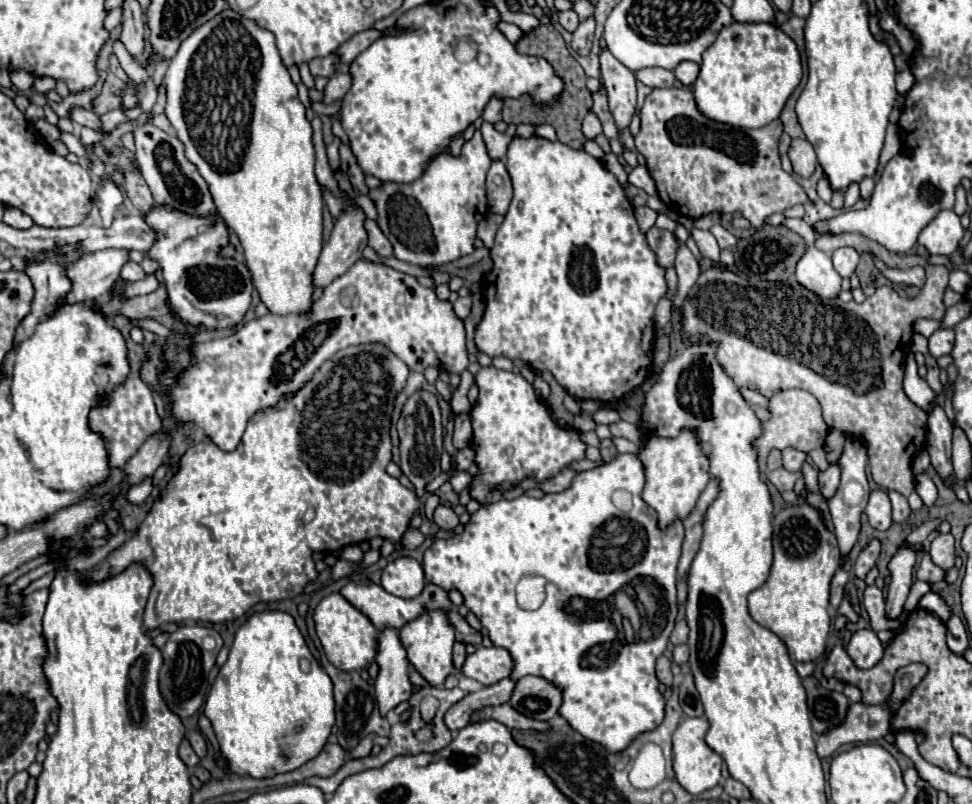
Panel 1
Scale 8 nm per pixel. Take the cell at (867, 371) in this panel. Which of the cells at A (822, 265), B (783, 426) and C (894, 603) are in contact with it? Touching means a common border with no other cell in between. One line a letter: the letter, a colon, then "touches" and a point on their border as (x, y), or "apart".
A: touches (813, 291)
B: touches (812, 395)
C: apart

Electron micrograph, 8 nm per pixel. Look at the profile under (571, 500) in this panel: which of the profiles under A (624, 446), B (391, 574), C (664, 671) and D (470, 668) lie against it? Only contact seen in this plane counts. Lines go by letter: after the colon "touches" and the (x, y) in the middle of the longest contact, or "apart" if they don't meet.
A: touches (628, 453)
B: touches (423, 572)
C: touches (655, 668)
D: touches (508, 653)

